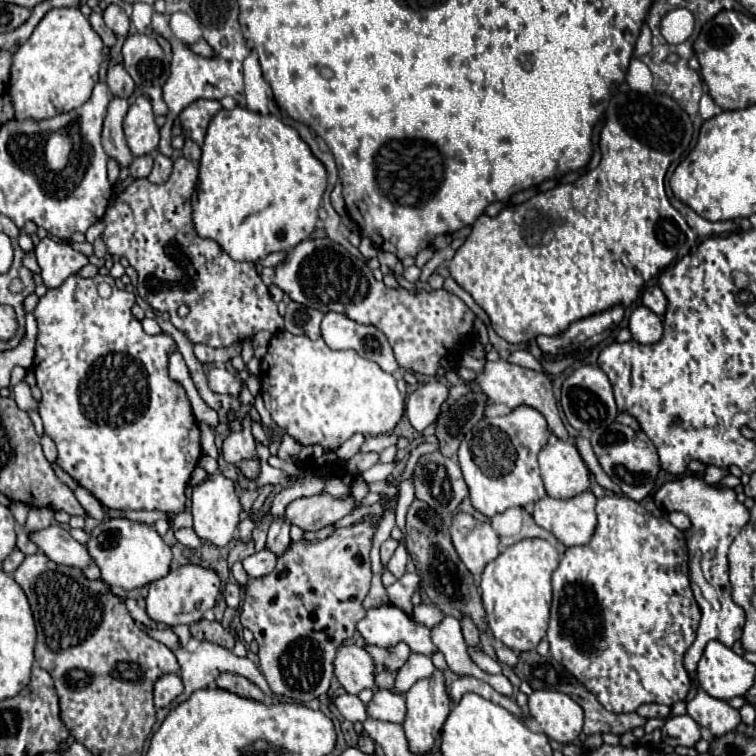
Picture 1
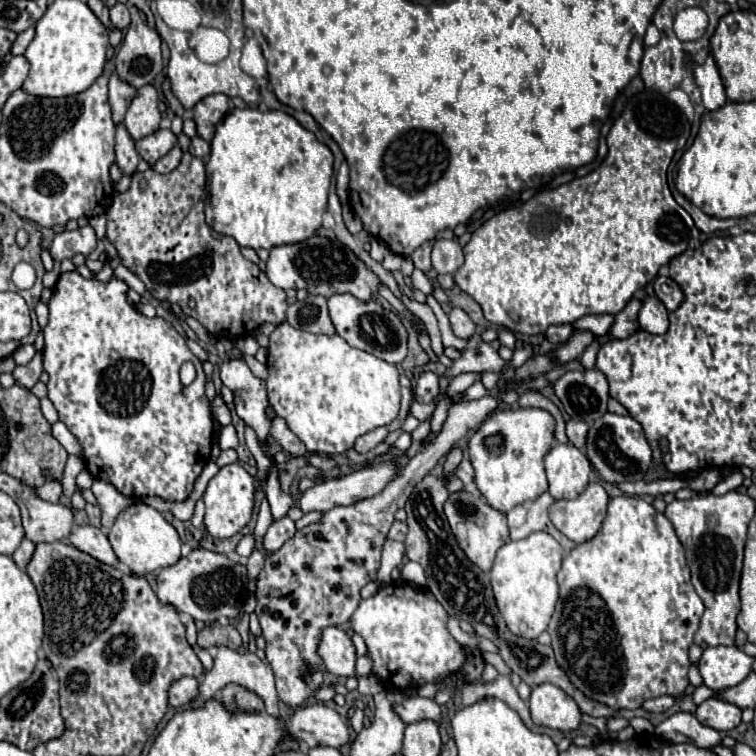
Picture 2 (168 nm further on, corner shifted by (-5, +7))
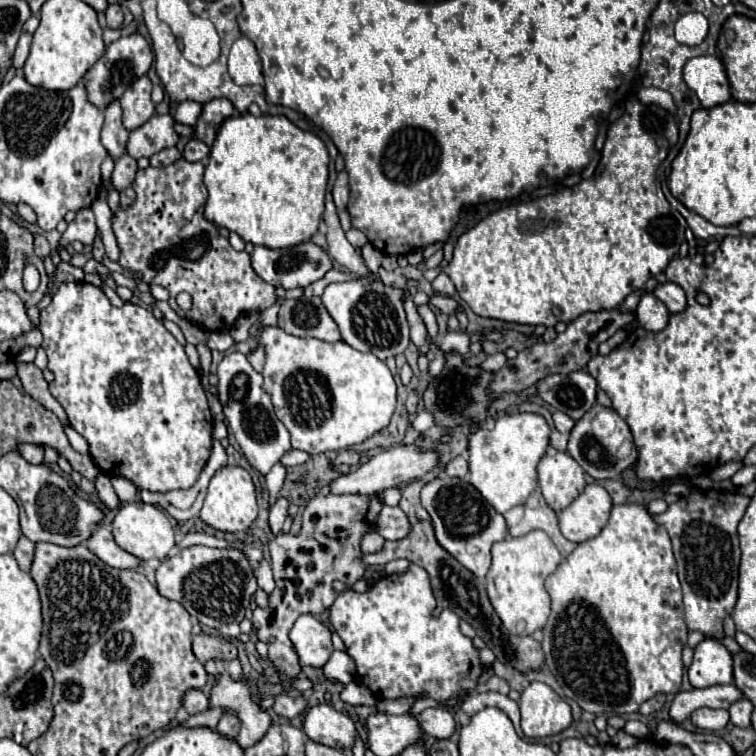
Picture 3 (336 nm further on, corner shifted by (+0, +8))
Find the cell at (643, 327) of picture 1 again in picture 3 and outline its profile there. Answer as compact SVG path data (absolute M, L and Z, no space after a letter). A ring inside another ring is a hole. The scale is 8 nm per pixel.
M644 294L640 298L640 304L636 308L636 316L638 316L638 322L646 330L652 330L652 332L664 330L666 324L668 324L668 320L670 320L668 308L654 294Z

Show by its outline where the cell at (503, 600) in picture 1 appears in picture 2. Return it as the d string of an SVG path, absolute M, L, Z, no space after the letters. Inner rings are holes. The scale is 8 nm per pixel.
M543 531L531 533L529 537L519 541L509 541L497 551L491 569L491 587L501 617L513 635L537 639L547 629L559 597L559 585L555 581L555 575L561 567L561 559L561 545Z

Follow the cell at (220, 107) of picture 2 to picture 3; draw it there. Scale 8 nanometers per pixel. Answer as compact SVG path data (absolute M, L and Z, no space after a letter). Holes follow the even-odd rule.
M216 98L216 100L206 102L204 110L202 110L202 116L198 118L198 124L194 126L196 128L196 138L202 140L204 144L212 146L220 124L226 118L230 118L232 114L234 114L234 106L226 98Z

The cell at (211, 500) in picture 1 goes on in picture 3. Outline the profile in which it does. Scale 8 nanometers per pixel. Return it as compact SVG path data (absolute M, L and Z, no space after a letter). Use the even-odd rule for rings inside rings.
M236 466L220 468L216 476L210 480L208 494L200 510L200 518L212 528L222 532L244 532L252 526L256 514L258 514L258 504L256 504L256 492L250 474L244 468L236 468Z

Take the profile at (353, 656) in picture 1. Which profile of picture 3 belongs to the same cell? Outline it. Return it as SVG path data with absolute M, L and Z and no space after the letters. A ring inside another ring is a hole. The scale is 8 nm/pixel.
M302 614L294 622L290 630L290 642L302 666L322 668L326 658L330 658L330 650L334 650L330 630L310 614Z

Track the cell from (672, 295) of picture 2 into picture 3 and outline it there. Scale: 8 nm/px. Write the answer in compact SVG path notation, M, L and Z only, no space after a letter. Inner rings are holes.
M664 280L664 282L654 290L654 294L666 304L666 308L668 308L672 314L678 314L678 312L684 312L684 310L686 310L686 296L684 296L684 290L682 290L678 284Z

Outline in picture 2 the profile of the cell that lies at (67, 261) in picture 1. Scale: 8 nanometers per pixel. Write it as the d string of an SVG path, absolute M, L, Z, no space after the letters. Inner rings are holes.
M85 225L79 227L77 231L63 231L55 235L49 253L53 261L63 261L63 259L71 259L77 253L89 255L91 251L95 251L95 247L97 247L95 231L89 225Z

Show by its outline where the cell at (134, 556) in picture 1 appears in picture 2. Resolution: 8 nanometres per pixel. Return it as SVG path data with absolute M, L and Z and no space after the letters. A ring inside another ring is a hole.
M133 503L131 507L123 509L119 517L115 519L111 531L109 531L109 543L117 555L117 559L129 567L135 575L149 575L157 569L165 569L169 565L175 565L181 557L181 541L173 525L165 521L165 517L155 511L153 507L145 503Z

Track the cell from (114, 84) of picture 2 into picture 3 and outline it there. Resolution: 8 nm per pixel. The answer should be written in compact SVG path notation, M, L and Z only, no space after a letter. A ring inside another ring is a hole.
M114 100L106 108L106 120L102 128L102 144L108 150L108 156L112 160L118 160L126 154L126 142L128 142L128 130L122 126L122 108L118 106L118 100Z

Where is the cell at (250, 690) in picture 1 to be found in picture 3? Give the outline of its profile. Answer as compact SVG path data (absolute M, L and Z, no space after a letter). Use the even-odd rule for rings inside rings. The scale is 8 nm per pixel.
M226 712L216 726L216 732L226 736L226 738L236 738L238 730L240 730L240 722L238 722L238 716L234 712Z

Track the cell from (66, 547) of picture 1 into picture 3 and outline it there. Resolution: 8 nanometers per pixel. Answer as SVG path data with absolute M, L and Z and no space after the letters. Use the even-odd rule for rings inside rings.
M98 526L98 530L92 534L88 548L94 550L94 554L98 554L98 558L102 558L102 562L106 562L112 568L138 568L142 566L142 560L126 550L122 550L116 542L112 532L106 526Z

